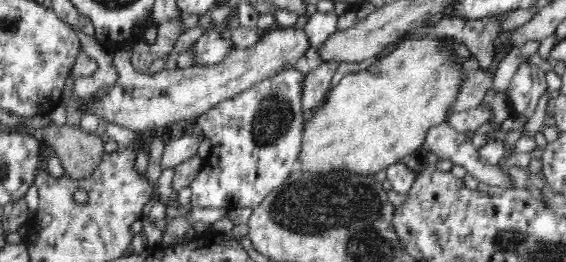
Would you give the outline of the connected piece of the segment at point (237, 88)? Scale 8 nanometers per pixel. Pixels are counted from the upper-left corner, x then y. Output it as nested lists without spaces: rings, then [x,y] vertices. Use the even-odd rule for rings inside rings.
[[[295,27],[276,28],[264,33],[262,40],[253,48],[238,49],[219,66],[213,68],[190,68],[155,74],[155,78],[145,78],[133,72],[131,66],[119,68],[121,80],[111,88],[111,96],[97,106],[97,112],[105,112],[111,120],[127,124],[129,128],[149,130],[151,126],[169,124],[171,120],[201,116],[222,100],[241,94],[263,79],[297,66],[299,58],[308,51],[309,43],[304,30]]]

